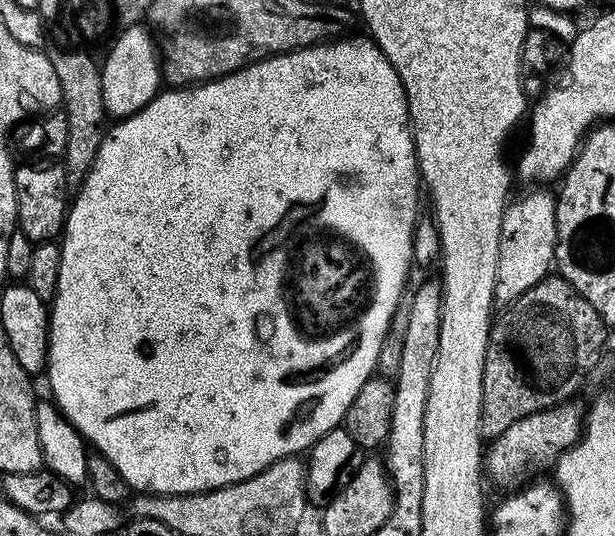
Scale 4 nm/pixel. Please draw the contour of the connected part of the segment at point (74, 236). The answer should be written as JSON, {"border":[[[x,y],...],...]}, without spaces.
{"border":[[[339,37],[333,41],[316,43],[313,47],[301,47],[299,51],[288,51],[284,55],[271,55],[269,59],[262,59],[259,63],[242,67],[223,79],[211,79],[209,83],[163,90],[154,96],[154,100],[147,107],[127,119],[115,122],[114,128],[112,126],[109,128],[82,187],[69,204],[64,234],[60,239],[62,256],[58,288],[48,307],[50,352],[46,358],[44,375],[45,378],[50,378],[50,391],[54,394],[52,399],[58,410],[82,434],[83,439],[97,454],[112,461],[116,473],[120,473],[120,477],[124,477],[126,484],[135,492],[152,495],[191,495],[201,491],[215,491],[218,487],[239,483],[268,469],[268,465],[272,465],[277,459],[301,456],[309,452],[310,446],[320,437],[324,437],[324,433],[328,433],[345,420],[348,405],[356,401],[356,393],[360,393],[360,385],[364,385],[364,381],[368,381],[375,374],[380,357],[380,341],[384,341],[384,333],[388,333],[388,325],[399,303],[403,302],[402,290],[408,287],[414,257],[414,220],[420,215],[420,210],[418,211],[420,176],[404,85],[396,69],[388,61],[388,57],[384,57],[384,53],[373,39],[350,38]]]}

